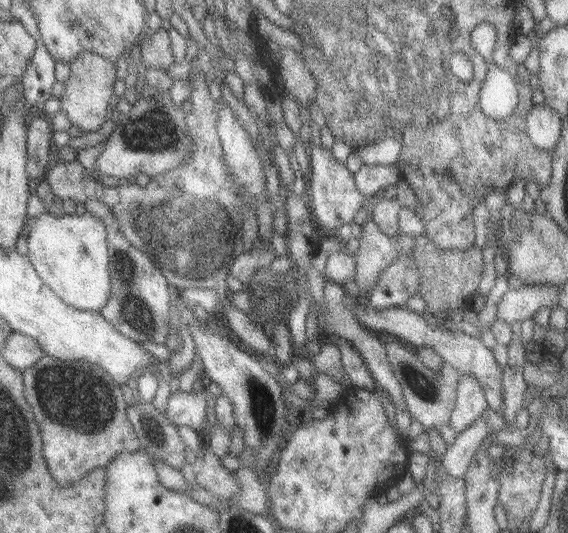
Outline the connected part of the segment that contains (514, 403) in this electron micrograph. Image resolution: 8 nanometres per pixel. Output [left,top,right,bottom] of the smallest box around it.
[500,365,526,430]

